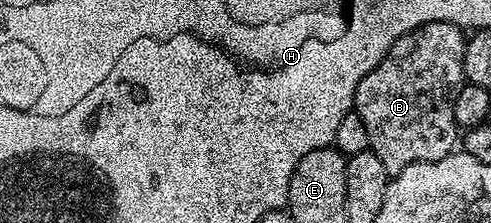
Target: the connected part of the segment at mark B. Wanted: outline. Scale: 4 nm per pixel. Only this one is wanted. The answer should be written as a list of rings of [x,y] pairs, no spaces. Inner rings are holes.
[[[424,23],[411,33],[399,37],[399,41],[391,45],[387,57],[383,57],[383,61],[359,81],[353,98],[353,110],[359,117],[363,117],[369,150],[375,153],[375,157],[379,157],[379,161],[383,161],[390,173],[407,169],[407,165],[419,161],[439,161],[439,157],[453,154],[458,146],[455,97],[465,83],[463,53],[466,38],[466,32],[453,23]]]

